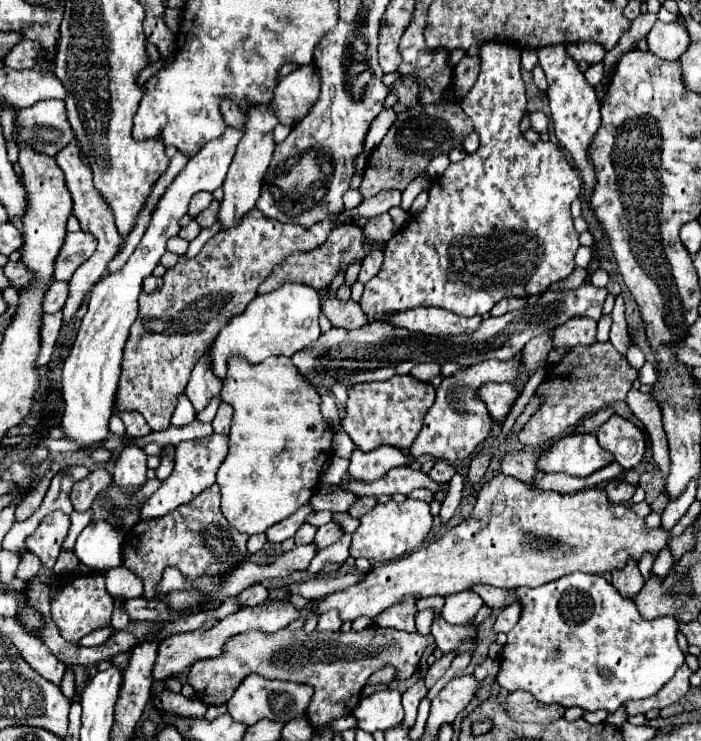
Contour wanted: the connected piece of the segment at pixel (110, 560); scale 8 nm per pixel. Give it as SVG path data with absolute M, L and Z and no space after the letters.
M94 520L78 536L74 554L98 572L116 568L122 564L122 534L110 522Z

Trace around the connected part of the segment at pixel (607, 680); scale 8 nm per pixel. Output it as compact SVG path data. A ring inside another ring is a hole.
M574 572L570 576L562 576L562 580L554 580L550 584L544 584L544 586L538 586L538 588L516 588L516 596L518 600L522 602L522 616L520 616L520 622L514 630L508 632L508 642L506 646L502 648L502 654L500 654L500 672L496 676L498 684L502 688L506 688L508 692L514 692L514 690L526 690L530 694L534 694L540 702L544 704L562 704L566 708L570 706L580 706L588 712L592 710L608 710L608 712L616 712L622 704L626 704L628 700L640 700L640 698L650 698L654 696L666 682L672 680L674 672L684 664L684 654L682 650L678 648L678 640L676 640L676 634L678 634L678 622L672 618L672 616L664 616L664 618L656 618L656 620L644 620L634 602L630 598L624 598L616 592L616 588L604 578L604 576L592 576L592 574L584 574L584 572ZM552 650L560 650L560 658L554 656Z

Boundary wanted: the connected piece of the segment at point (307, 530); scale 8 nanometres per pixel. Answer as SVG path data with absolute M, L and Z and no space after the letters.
M304 524L300 530L298 530L298 534L294 536L294 540L296 540L296 544L310 544L312 540L314 540L314 536L316 536L316 526L312 526L312 524Z

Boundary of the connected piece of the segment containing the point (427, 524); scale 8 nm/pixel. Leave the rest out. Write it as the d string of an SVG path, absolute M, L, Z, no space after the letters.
M406 498L406 502L402 502L402 504L396 504L394 500L390 500L386 504L378 504L374 510L370 510L368 514L364 514L360 518L360 528L352 536L350 554L354 558L364 556L376 564L396 560L400 556L404 556L406 552L416 550L426 540L426 536L432 530L432 520L434 520L434 516L430 512L430 504L422 502L422 500Z

